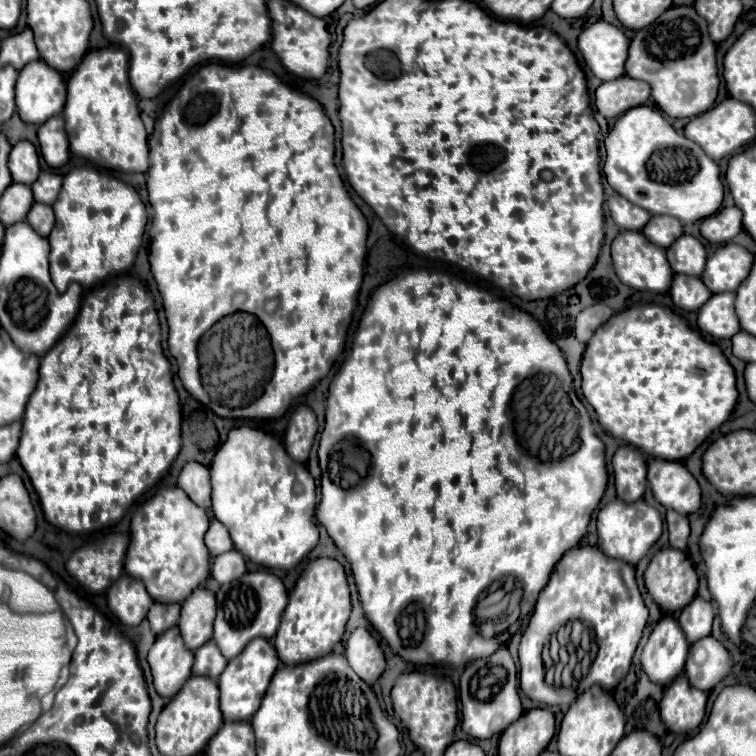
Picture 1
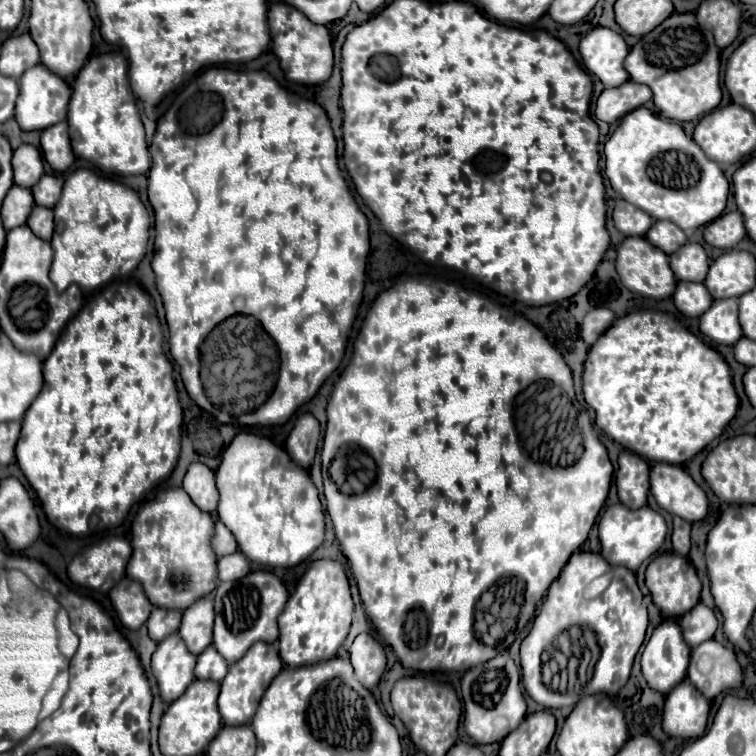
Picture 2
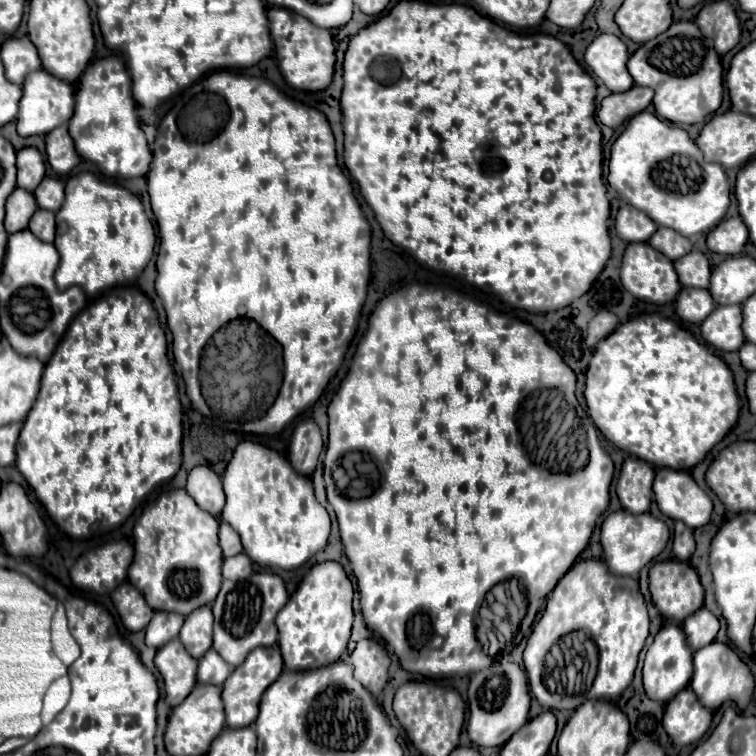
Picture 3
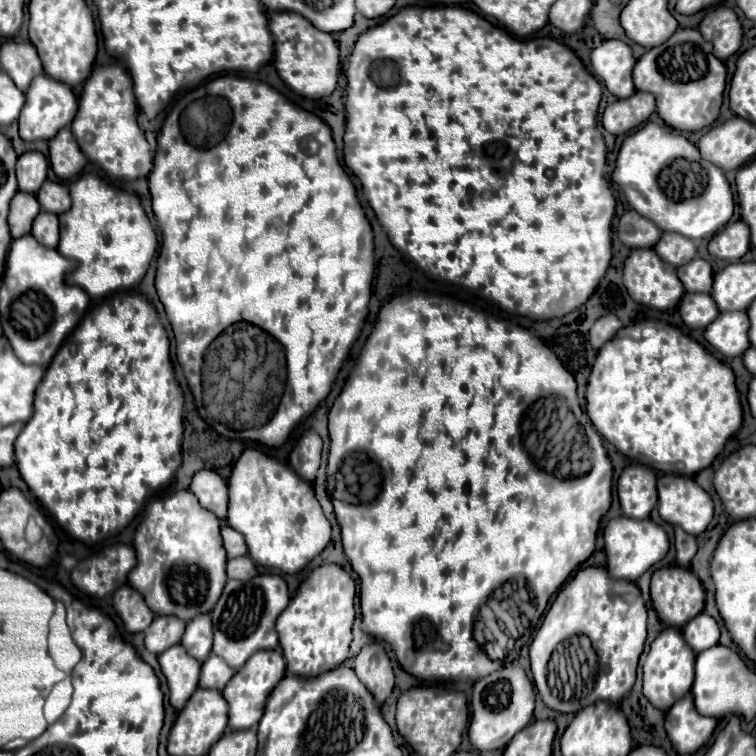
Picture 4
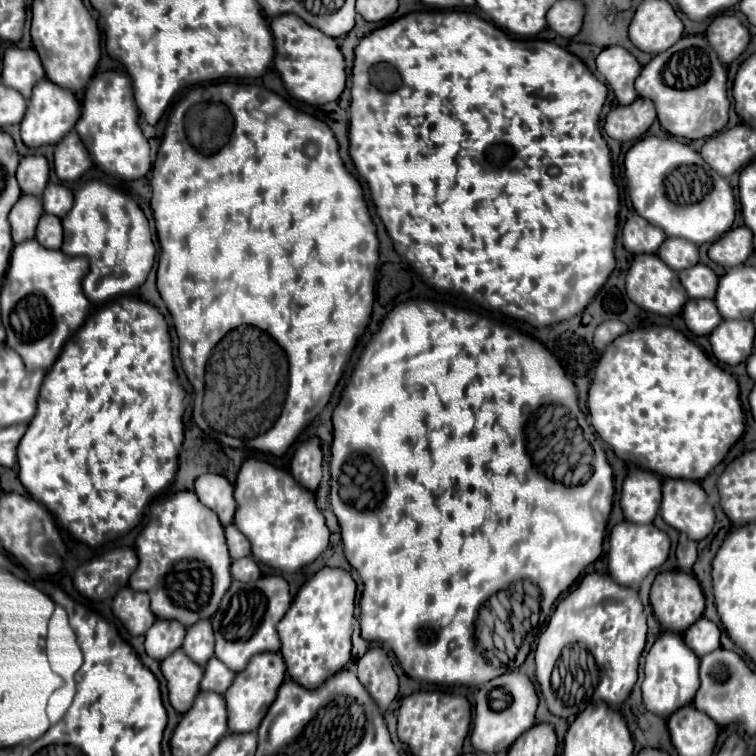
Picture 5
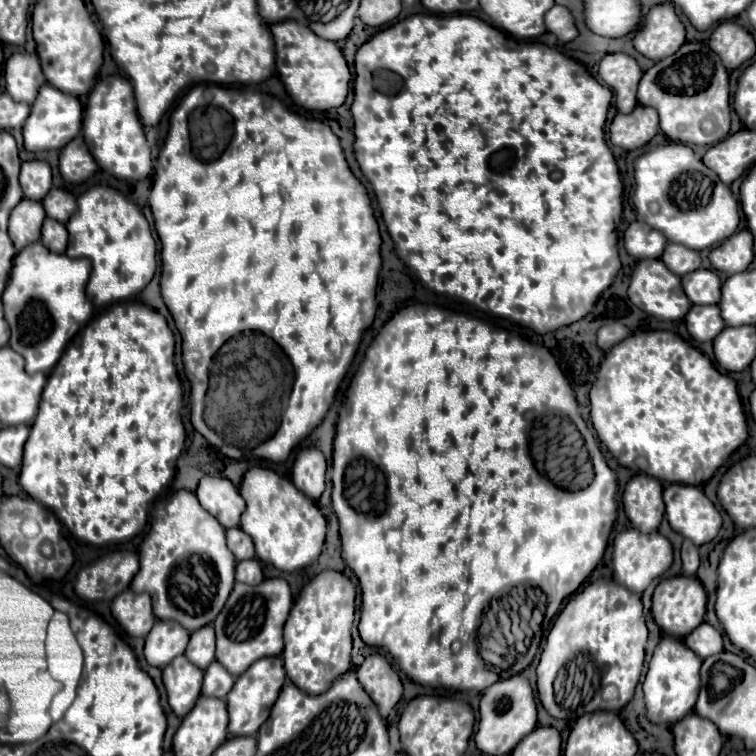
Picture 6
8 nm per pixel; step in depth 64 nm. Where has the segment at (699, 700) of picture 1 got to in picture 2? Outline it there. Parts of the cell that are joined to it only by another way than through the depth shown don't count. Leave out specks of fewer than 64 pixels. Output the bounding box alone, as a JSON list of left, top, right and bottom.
[662,680,710,738]

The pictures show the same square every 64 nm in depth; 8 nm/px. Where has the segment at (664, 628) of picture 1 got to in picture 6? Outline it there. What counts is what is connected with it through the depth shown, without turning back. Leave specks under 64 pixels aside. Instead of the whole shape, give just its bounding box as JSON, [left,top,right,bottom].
[644,636,700,728]

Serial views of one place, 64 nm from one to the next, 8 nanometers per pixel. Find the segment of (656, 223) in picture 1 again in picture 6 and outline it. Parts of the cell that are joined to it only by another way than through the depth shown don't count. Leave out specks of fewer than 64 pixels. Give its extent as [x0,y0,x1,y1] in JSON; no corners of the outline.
[662,244,700,276]

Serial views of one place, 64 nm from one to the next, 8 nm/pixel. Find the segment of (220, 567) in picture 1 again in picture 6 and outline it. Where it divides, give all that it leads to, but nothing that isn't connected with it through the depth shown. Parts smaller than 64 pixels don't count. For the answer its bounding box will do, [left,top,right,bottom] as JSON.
[236,560,264,584]

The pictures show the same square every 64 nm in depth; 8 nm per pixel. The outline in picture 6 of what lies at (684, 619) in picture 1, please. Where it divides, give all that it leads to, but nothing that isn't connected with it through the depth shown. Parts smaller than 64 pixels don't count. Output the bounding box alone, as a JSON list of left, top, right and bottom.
[684,622,724,660]

